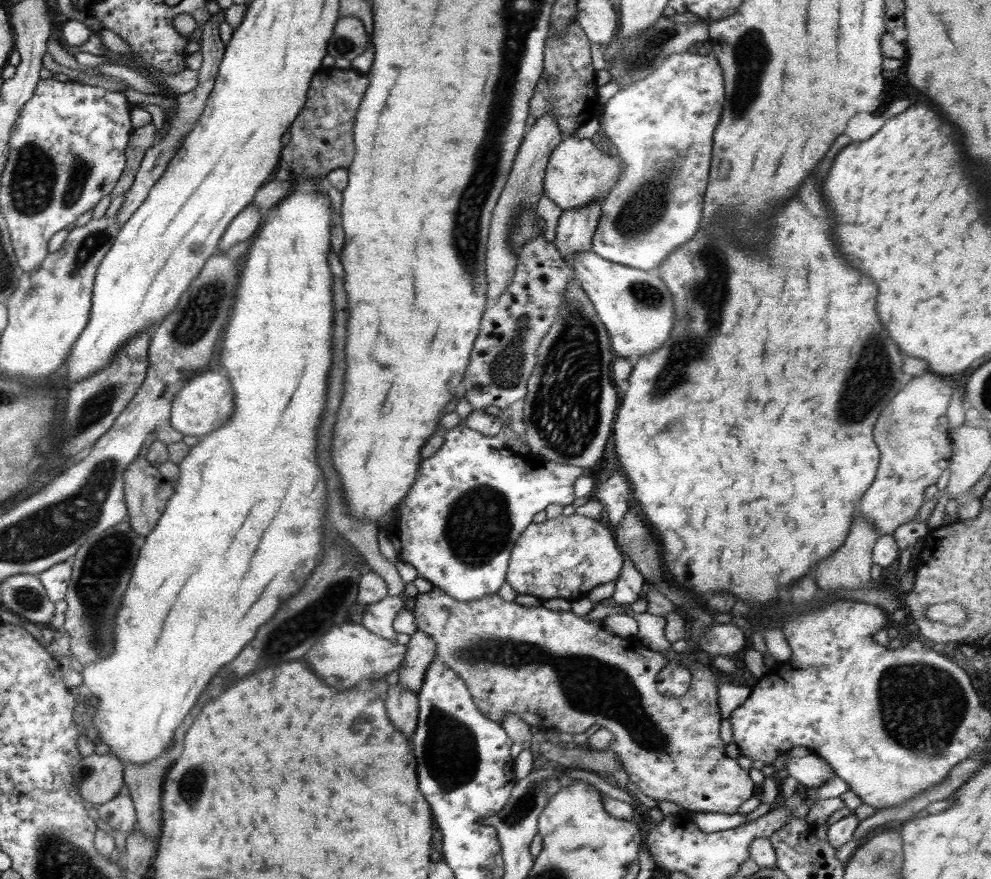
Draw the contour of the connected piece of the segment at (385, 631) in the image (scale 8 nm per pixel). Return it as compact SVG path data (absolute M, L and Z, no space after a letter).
M389 594L380 602L368 605L363 612L361 624L370 632L396 641L397 632L393 629L393 620L400 610L404 609L402 598L389 596Z

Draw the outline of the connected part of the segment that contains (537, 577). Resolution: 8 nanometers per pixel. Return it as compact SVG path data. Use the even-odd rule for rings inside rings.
M562 513L552 520L542 523L532 521L518 537L509 558L507 582L517 594L530 594L539 600L562 598L570 602L584 599L588 593L600 584L616 580L623 567L623 555L614 536L614 532L605 522L600 522L581 514L566 516Z

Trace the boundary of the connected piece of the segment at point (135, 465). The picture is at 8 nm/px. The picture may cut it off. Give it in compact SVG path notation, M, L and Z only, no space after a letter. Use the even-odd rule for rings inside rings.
M138 456L124 471L123 489L125 492L127 516L129 516L128 522L132 526L132 530L142 537L148 536L150 531L155 529L160 515L166 508L168 499L175 490L174 482L170 479L164 479L158 467L150 465L146 458Z

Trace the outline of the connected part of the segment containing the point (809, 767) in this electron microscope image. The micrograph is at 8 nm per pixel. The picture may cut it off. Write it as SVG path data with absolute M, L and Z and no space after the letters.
M814 752L804 757L788 757L783 775L789 775L806 787L819 788L834 778L832 767Z

